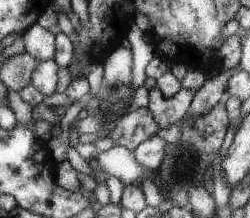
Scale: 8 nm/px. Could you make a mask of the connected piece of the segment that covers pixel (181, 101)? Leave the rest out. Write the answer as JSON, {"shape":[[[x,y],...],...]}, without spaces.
{"shape":[[[156,83],[149,90],[147,107],[152,111],[158,128],[175,127],[176,122],[189,111],[193,97],[194,93],[184,88],[178,91],[174,97],[166,97]]]}

